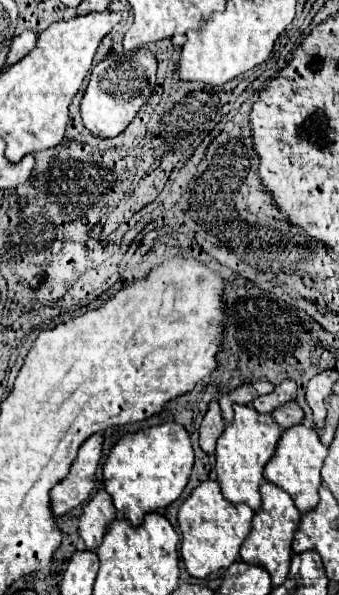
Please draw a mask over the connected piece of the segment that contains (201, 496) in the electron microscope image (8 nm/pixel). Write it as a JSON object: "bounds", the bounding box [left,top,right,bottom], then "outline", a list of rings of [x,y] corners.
{"bounds":[178,482,252,578],"outline":[[[202,482],[178,510],[178,524],[182,530],[182,560],[194,578],[206,578],[212,572],[228,568],[238,560],[238,550],[252,530],[252,508],[248,504],[228,502],[218,482]]]}

